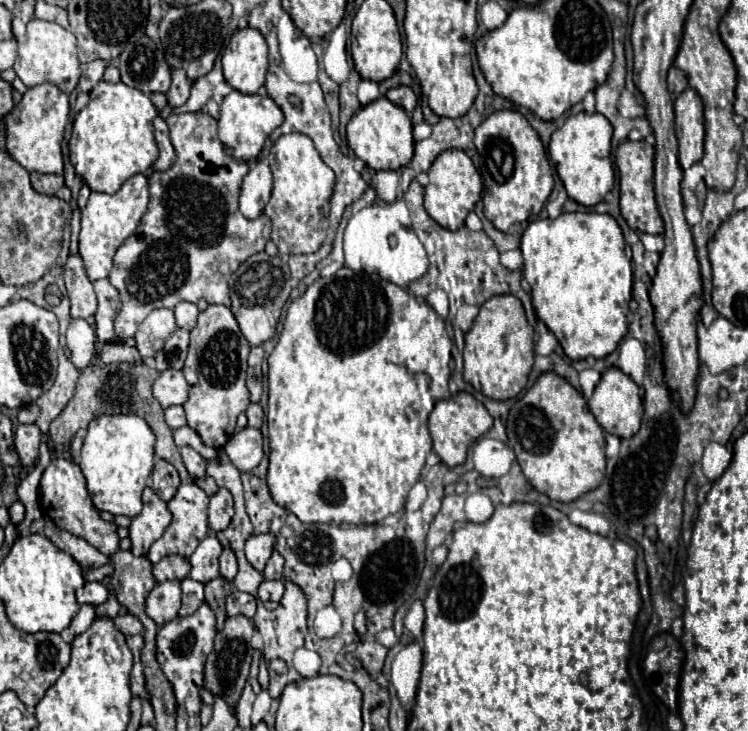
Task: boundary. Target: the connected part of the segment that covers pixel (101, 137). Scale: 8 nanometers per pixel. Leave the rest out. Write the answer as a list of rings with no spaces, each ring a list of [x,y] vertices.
[[[101,80],[91,92],[91,102],[77,114],[73,122],[73,132],[69,140],[71,148],[71,162],[75,166],[75,172],[85,180],[85,184],[95,190],[95,192],[107,192],[113,194],[117,192],[123,182],[139,172],[145,172],[155,160],[157,160],[157,144],[155,144],[155,134],[153,134],[153,118],[157,116],[157,108],[149,100],[147,94],[143,94],[137,88],[129,88],[123,82],[111,84]]]

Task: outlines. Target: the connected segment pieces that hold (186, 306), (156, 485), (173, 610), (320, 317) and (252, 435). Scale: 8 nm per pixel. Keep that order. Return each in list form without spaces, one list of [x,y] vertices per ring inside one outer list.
[[[179,302],[175,306],[175,320],[179,328],[193,330],[197,324],[197,316],[199,316],[199,308],[193,302]]]
[[[157,458],[155,466],[153,466],[153,474],[151,474],[151,488],[155,490],[155,494],[161,500],[169,502],[175,496],[177,488],[179,488],[179,474],[177,474],[177,470],[169,462]]]
[[[165,580],[155,584],[147,598],[147,612],[157,624],[165,624],[177,618],[181,608],[181,582],[179,580]]]
[[[341,268],[331,278],[315,280],[307,292],[293,300],[279,342],[269,356],[269,472],[267,484],[273,500],[291,510],[301,522],[323,522],[323,524],[377,524],[391,514],[397,514],[405,508],[407,494],[411,486],[419,480],[425,458],[431,452],[431,436],[428,430],[428,417],[437,400],[449,398],[449,362],[451,362],[453,340],[445,330],[445,322],[427,302],[417,302],[407,290],[397,288],[395,284],[379,278],[377,274],[353,274],[349,268]]]
[[[247,426],[245,430],[237,432],[225,444],[223,450],[229,456],[229,460],[239,468],[239,472],[253,470],[263,458],[263,436],[261,436],[261,430]]]

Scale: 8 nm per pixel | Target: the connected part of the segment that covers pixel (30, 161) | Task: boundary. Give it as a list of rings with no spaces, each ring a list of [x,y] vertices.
[[[39,84],[23,94],[23,100],[13,106],[5,118],[5,148],[27,172],[63,174],[61,142],[69,120],[69,96],[55,84]]]

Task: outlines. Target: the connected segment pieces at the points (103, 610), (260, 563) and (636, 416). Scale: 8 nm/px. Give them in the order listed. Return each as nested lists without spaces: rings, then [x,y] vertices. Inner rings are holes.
[[[110,592],[107,601],[101,604],[101,606],[97,606],[97,616],[111,616],[111,618],[115,618],[120,607],[115,594]]]
[[[259,534],[259,536],[251,536],[245,544],[245,554],[247,554],[247,560],[249,564],[263,572],[271,552],[273,552],[273,546],[275,546],[275,538],[271,534]]]
[[[611,366],[601,374],[601,380],[599,380],[593,396],[589,398],[589,408],[595,416],[595,420],[601,424],[601,428],[619,438],[629,438],[629,436],[637,434],[637,428],[641,426],[643,400],[639,396],[639,386],[617,366]]]

